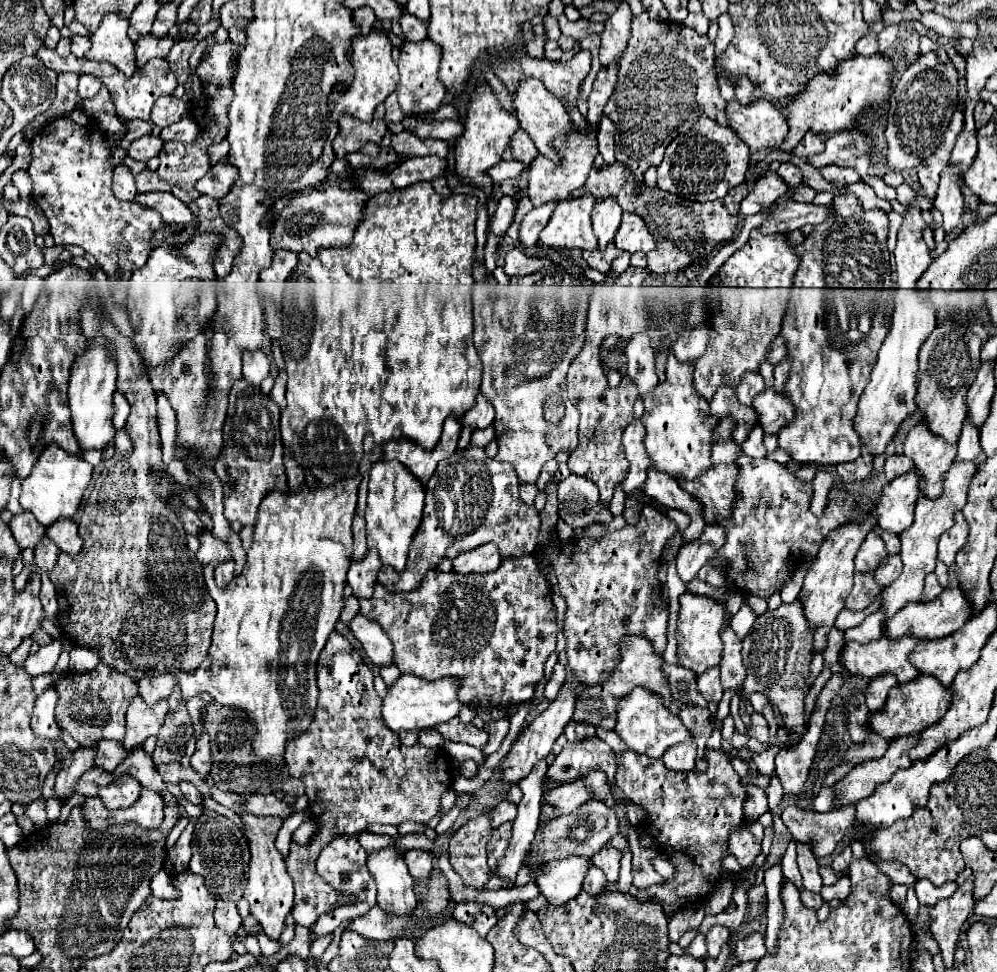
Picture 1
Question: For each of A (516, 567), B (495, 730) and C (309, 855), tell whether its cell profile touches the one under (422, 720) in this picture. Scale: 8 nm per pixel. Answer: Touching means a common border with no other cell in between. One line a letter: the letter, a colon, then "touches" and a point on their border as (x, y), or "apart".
A: touches (438, 678)
B: apart
C: touches (383, 722)

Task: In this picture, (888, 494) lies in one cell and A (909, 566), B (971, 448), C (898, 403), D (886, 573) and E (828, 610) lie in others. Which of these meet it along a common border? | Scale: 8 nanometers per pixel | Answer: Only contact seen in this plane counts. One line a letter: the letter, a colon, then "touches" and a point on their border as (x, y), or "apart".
A: touches (913, 516)
B: apart
C: apart
D: apart
E: touches (874, 519)

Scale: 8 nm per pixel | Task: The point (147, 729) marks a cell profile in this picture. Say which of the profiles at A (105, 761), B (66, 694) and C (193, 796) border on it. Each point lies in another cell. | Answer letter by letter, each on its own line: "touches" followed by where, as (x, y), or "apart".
A: touches (123, 748)
B: touches (125, 717)
C: apart

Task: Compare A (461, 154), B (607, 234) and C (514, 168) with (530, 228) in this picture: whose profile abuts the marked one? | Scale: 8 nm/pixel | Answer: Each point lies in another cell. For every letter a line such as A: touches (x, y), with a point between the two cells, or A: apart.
A: apart
B: apart
C: apart

